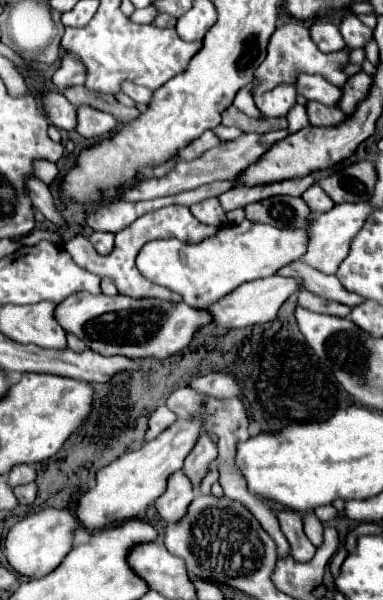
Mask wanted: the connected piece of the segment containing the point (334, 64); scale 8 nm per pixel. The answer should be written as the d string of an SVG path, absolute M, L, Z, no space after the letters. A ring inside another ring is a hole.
M293 21L293 23L285 23L285 25L281 25L281 27L273 33L273 37L271 37L271 41L269 41L267 57L265 57L265 61L257 67L257 73L255 73L257 83L251 85L251 91L253 91L255 87L259 87L261 91L273 89L273 87L279 85L279 83L291 83L291 85L293 85L293 77L295 77L297 71L317 73L317 75L325 77L327 81L333 81L333 85L341 87L341 85L345 85L345 81L347 81L347 75L341 71L341 67L347 65L347 53L349 53L349 49L343 49L341 53L327 53L327 55L325 55L325 53L321 53L321 51L317 49L317 45L313 43L311 35L309 35L309 29L307 29L303 23L295 23L295 21Z

